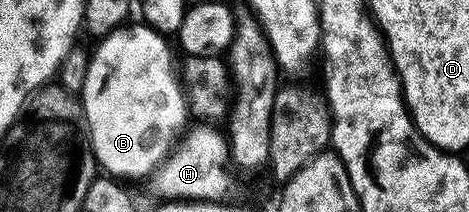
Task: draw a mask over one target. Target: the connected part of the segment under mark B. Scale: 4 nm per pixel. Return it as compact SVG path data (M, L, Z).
M137 22L134 28L129 27L115 29L98 43L101 45L97 49L92 49L85 85L79 93L81 104L85 107L85 124L89 128L93 153L97 156L98 165L104 171L106 168L109 171L106 173L113 178L152 173L178 139L187 117L187 101L175 75L175 60L173 64L173 56L165 45L166 37L141 22Z

